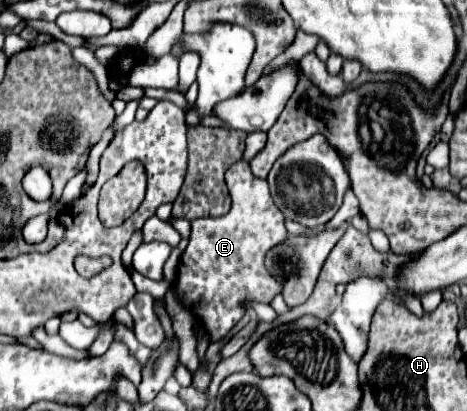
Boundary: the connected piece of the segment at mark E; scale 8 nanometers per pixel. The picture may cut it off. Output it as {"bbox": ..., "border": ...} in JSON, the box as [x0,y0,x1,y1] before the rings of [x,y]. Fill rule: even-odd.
{"bbox":[175,160,287,342],"border":[[[245,160],[235,162],[225,180],[231,192],[231,210],[215,218],[191,220],[189,246],[177,268],[175,294],[181,304],[201,322],[211,342],[223,338],[245,314],[243,300],[269,302],[281,292],[281,284],[265,270],[265,252],[287,238],[285,218],[275,206],[267,180],[251,174]]]}

